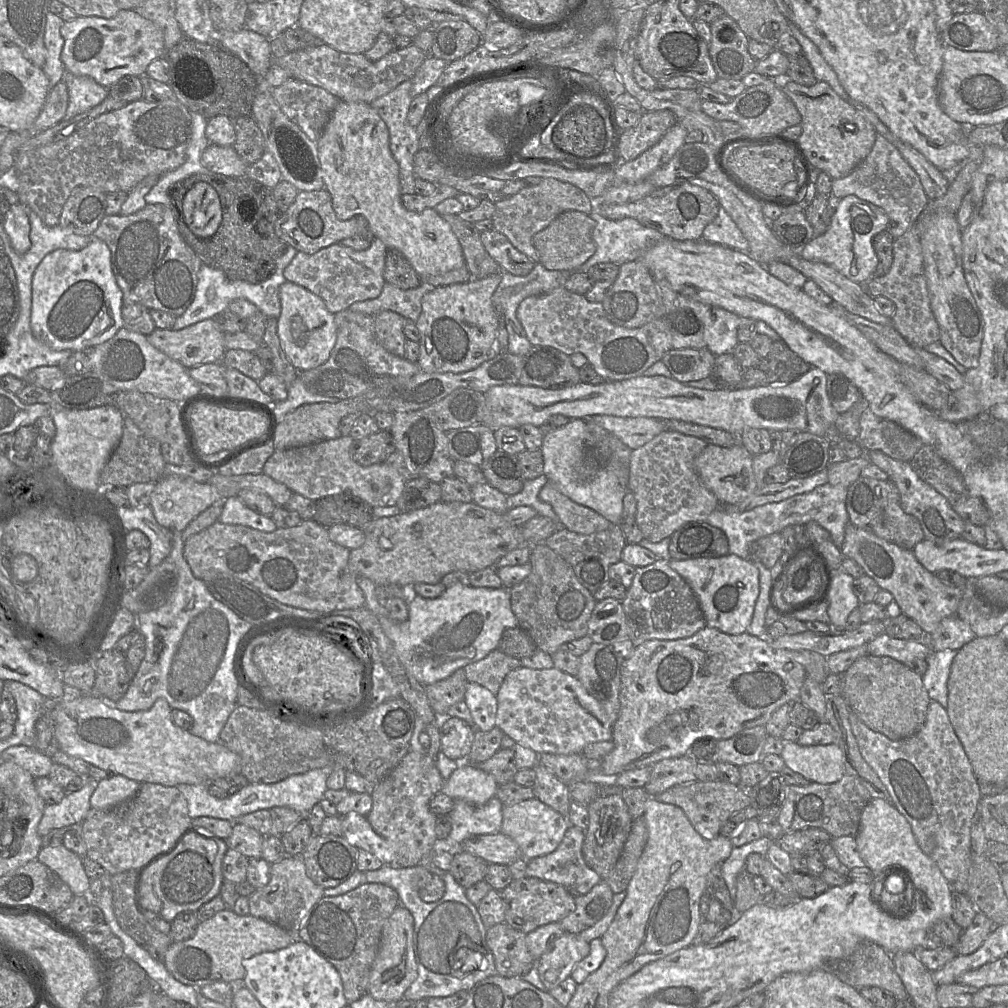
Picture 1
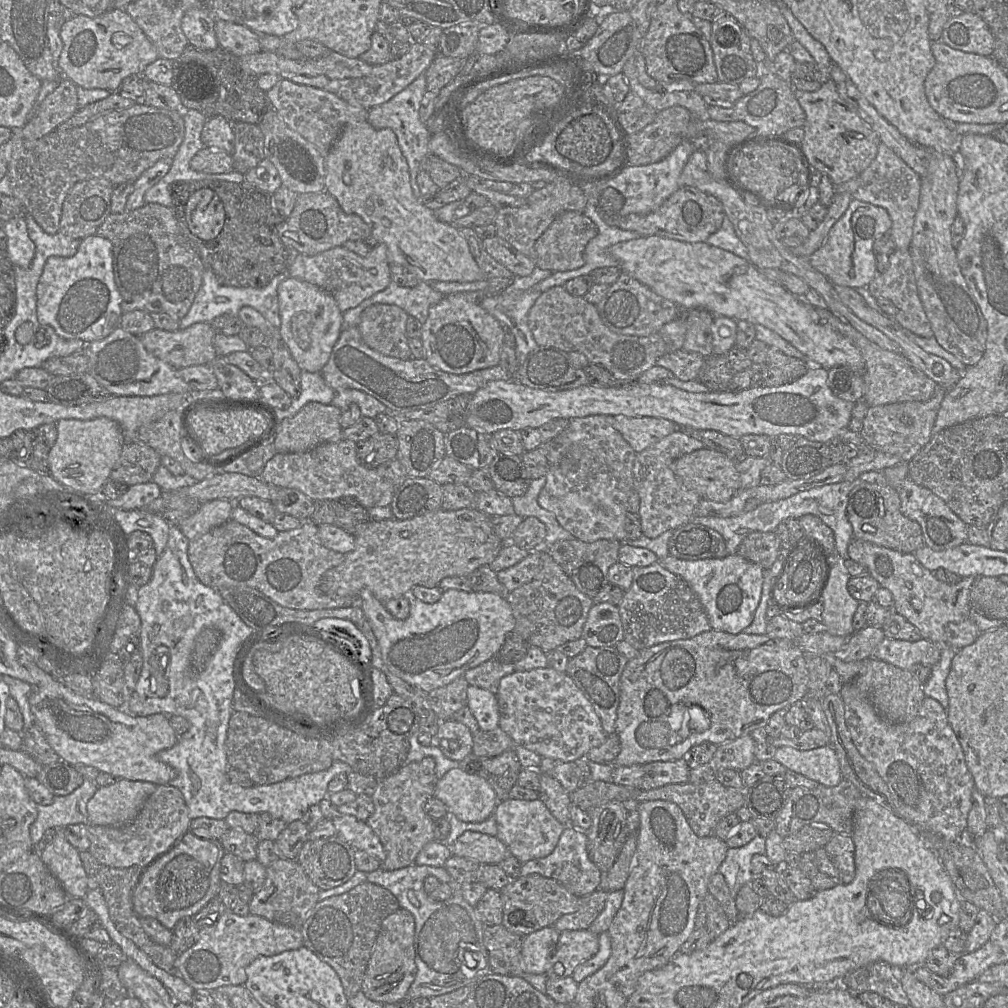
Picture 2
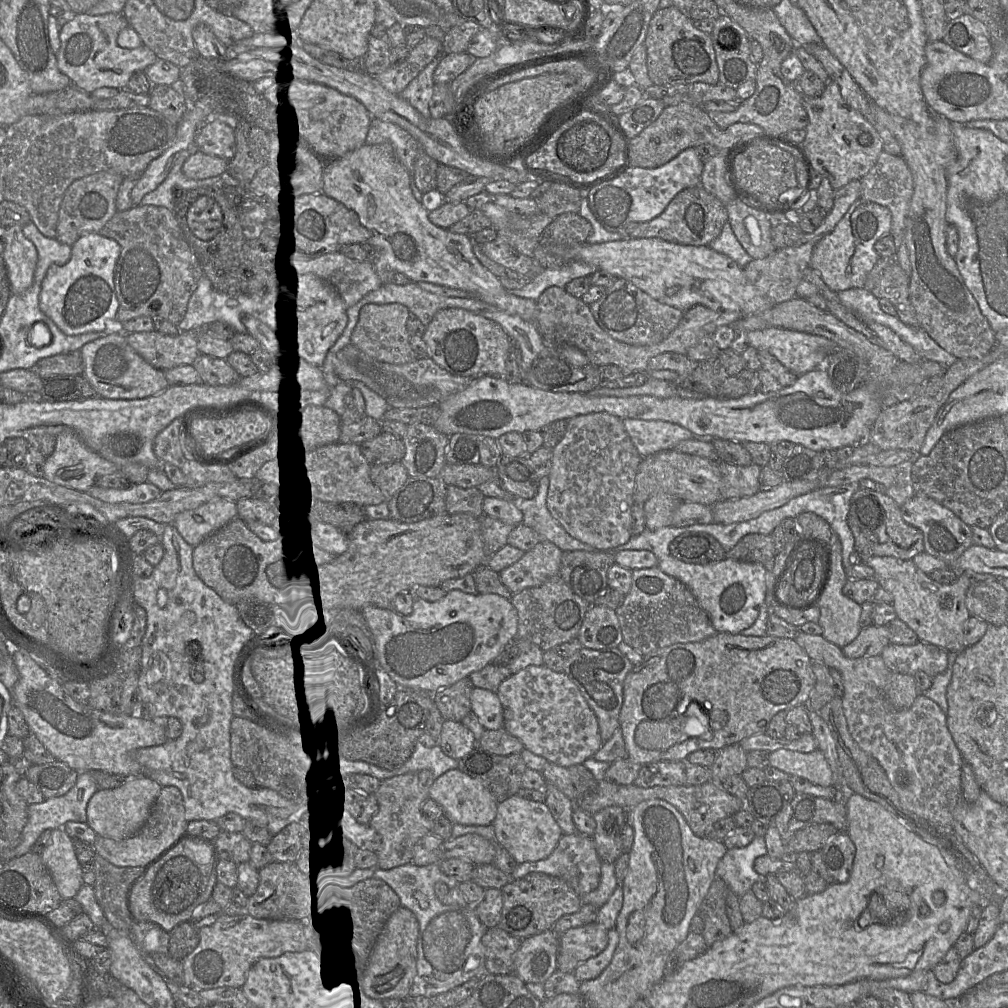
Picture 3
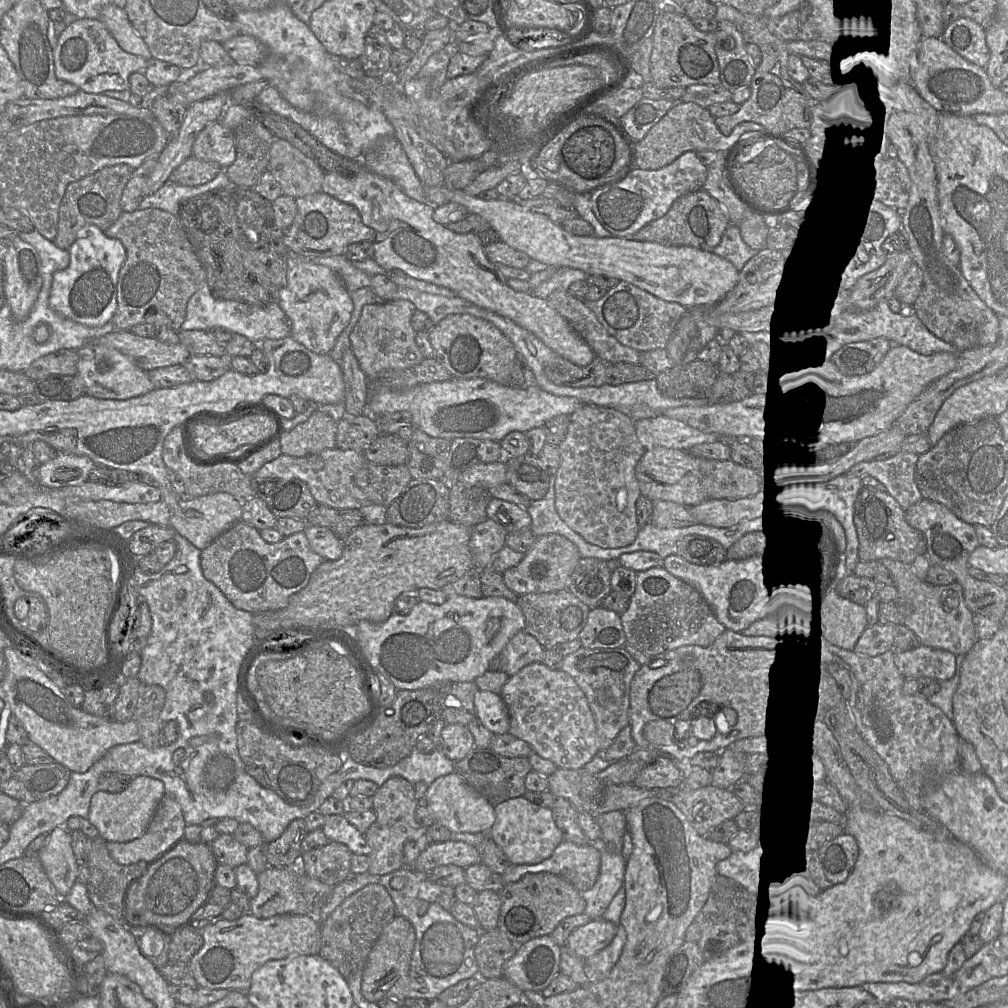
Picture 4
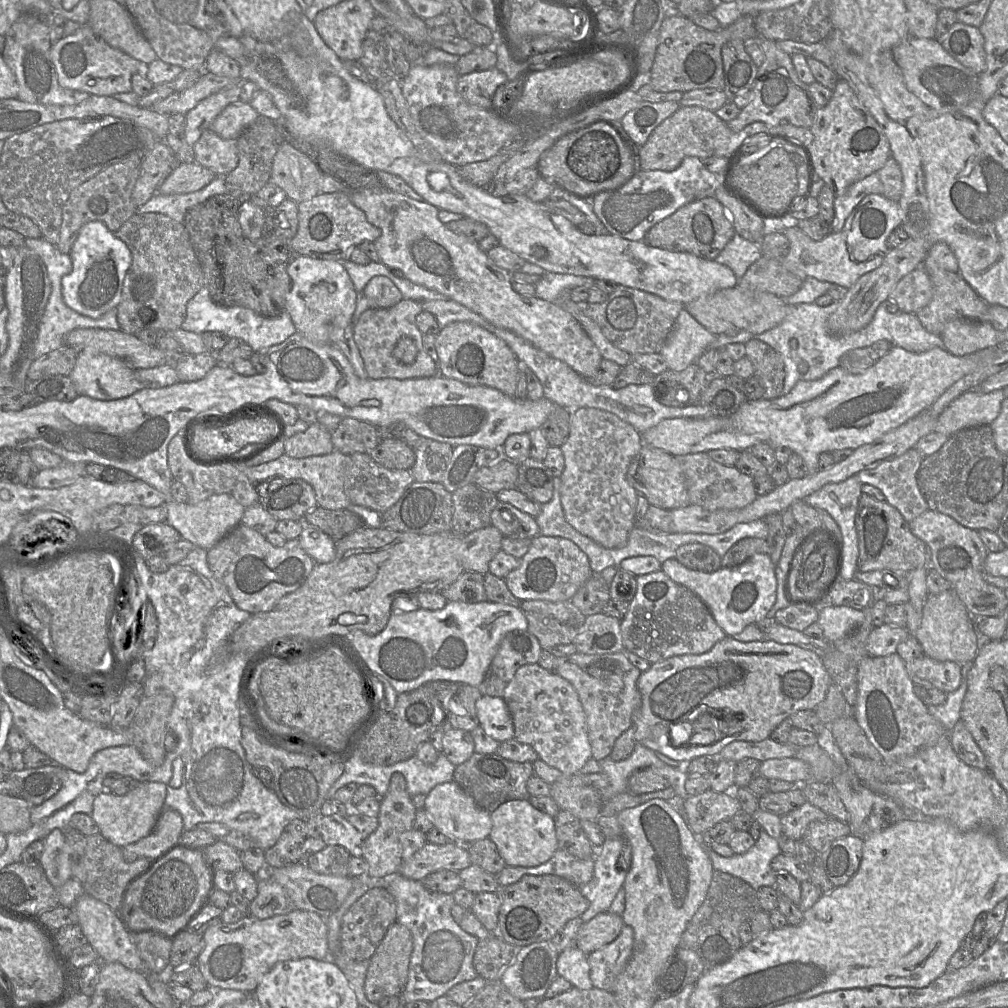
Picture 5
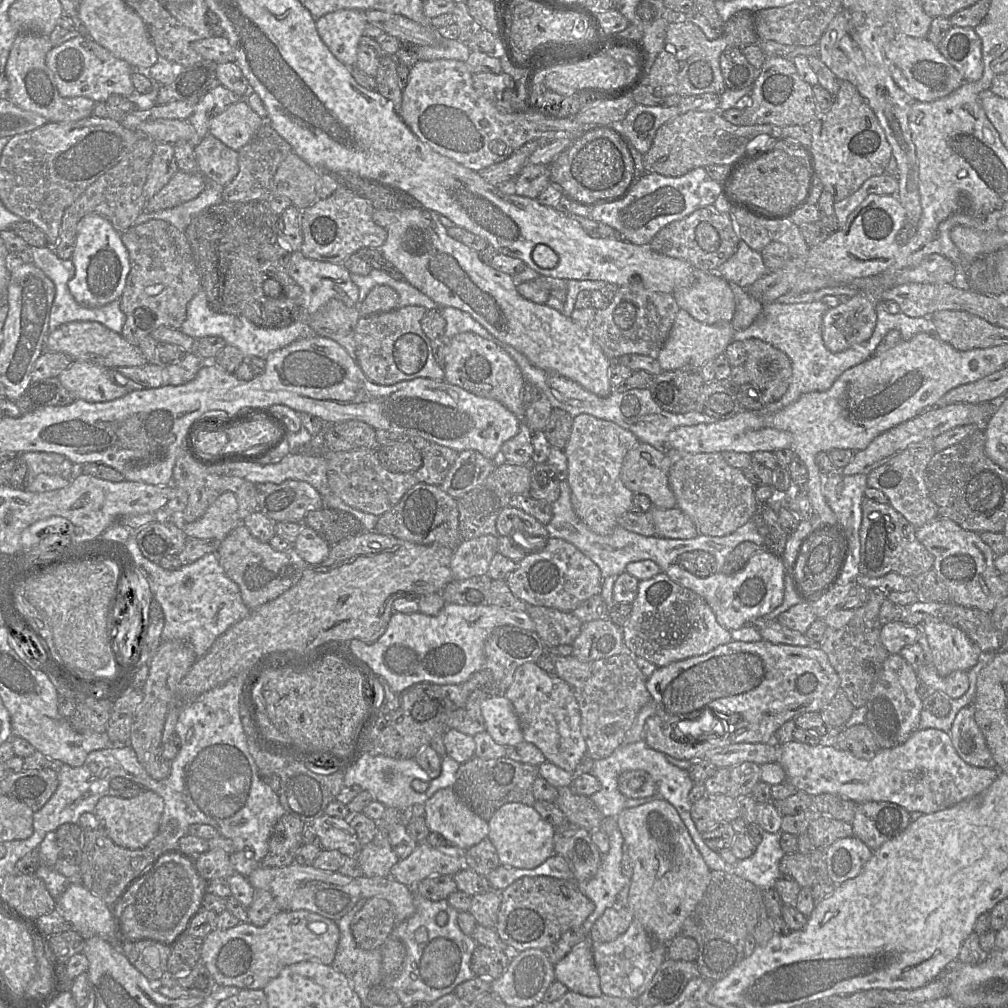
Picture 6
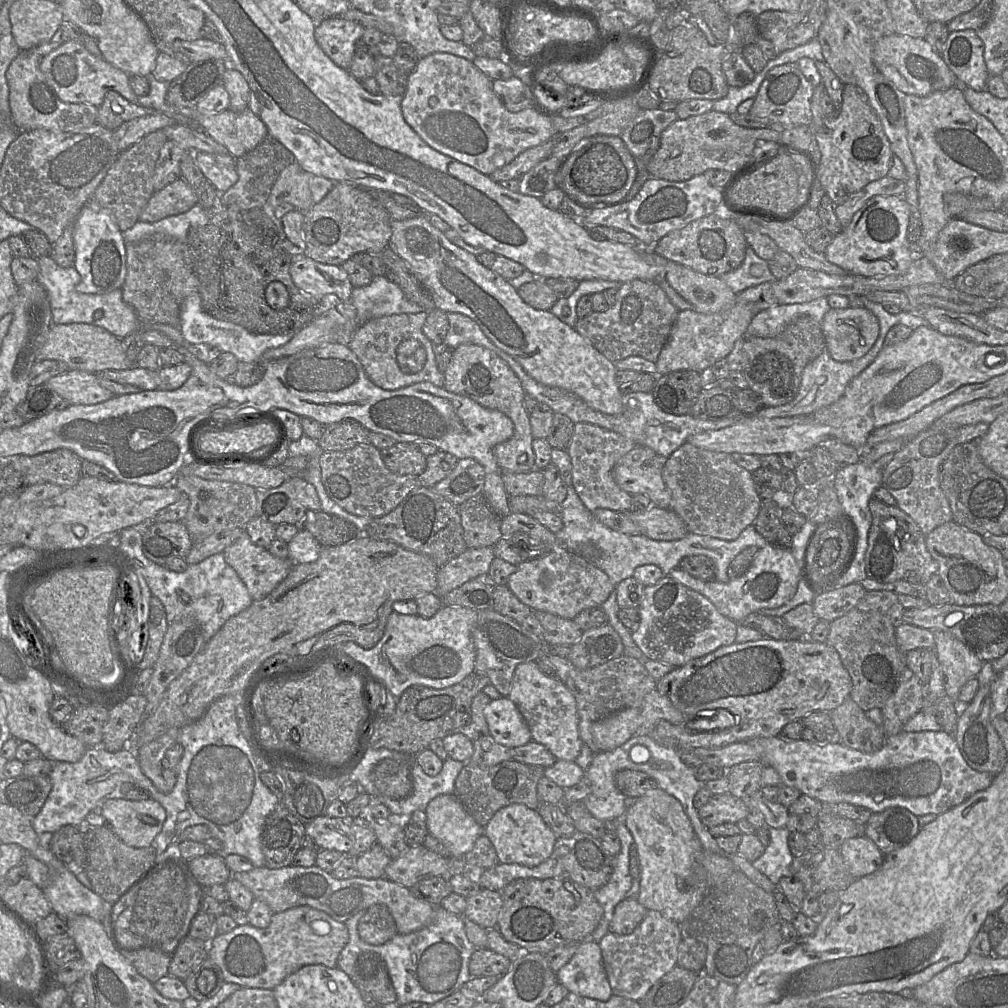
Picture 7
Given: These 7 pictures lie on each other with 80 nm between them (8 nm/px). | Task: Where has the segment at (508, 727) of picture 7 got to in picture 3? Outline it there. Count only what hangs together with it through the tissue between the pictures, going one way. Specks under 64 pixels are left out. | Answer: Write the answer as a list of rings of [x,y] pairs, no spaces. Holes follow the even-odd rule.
[[[474,687],[470,699],[472,713],[486,730],[503,728],[503,707],[497,693]]]

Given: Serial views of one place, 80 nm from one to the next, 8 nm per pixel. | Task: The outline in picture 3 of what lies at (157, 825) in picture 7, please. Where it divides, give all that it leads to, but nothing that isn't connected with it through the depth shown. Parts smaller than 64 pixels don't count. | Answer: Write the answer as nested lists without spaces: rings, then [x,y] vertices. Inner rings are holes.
[[[144,774],[127,777],[125,783],[117,788],[99,788],[88,801],[87,824],[98,836],[113,840],[124,840],[132,837],[146,823],[161,789],[162,786],[157,781]]]

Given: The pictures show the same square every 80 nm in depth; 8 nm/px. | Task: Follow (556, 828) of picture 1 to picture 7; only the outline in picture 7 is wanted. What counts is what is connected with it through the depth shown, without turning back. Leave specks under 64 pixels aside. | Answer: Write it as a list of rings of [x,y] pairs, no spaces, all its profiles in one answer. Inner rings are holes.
[[[511,804],[499,809],[484,828],[484,835],[493,844],[497,863],[535,867],[552,857],[557,840],[537,810],[524,804]]]

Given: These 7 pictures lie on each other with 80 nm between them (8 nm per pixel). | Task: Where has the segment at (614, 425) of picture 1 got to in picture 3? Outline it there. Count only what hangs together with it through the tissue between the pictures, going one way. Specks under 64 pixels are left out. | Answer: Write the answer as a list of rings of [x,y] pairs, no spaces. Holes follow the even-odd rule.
[[[622,419],[631,441],[644,458],[664,450],[673,450],[678,443],[696,438],[688,429],[662,420]]]

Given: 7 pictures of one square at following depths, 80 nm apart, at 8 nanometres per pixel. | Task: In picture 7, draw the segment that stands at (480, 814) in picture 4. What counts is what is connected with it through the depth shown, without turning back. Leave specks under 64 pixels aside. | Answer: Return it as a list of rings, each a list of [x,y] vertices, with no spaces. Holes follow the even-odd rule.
[[[454,794],[435,797],[428,803],[425,813],[428,833],[444,844],[450,857],[463,857],[473,848],[478,837],[484,834],[484,828],[472,818]]]

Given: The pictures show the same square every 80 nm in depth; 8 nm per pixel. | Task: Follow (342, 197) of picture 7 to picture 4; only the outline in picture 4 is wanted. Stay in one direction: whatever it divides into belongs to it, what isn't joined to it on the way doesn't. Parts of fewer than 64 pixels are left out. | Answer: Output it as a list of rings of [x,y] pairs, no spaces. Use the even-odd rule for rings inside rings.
[[[319,192],[296,199],[297,213],[283,242],[291,254],[301,259],[316,259],[344,255],[348,246],[364,241],[373,242],[376,232],[366,226],[358,210],[336,198]]]

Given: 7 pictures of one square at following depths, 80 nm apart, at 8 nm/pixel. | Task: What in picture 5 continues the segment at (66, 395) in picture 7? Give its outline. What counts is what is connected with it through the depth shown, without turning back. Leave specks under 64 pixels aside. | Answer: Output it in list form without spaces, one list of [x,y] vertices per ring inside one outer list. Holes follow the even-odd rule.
[[[93,349],[78,351],[75,366],[69,377],[79,395],[102,401],[125,398],[144,388],[143,384],[136,379],[134,370],[122,360]]]

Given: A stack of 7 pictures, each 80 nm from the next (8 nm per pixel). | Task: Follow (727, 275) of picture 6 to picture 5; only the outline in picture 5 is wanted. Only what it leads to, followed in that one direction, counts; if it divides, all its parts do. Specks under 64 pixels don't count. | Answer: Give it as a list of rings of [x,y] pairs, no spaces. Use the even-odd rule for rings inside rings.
[[[736,233],[731,241],[716,257],[715,261],[719,264],[729,267],[734,272],[737,279],[740,280],[744,276],[748,268],[762,256],[761,243],[750,242]]]

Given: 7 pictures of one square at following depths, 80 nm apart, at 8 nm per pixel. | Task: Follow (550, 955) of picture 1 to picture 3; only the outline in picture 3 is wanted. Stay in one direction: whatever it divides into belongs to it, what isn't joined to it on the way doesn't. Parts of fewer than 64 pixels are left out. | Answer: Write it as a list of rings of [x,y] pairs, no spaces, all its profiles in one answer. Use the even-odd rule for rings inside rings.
[[[596,922],[571,928],[559,937],[557,971],[573,973],[588,959],[600,954],[608,943],[608,930]]]

